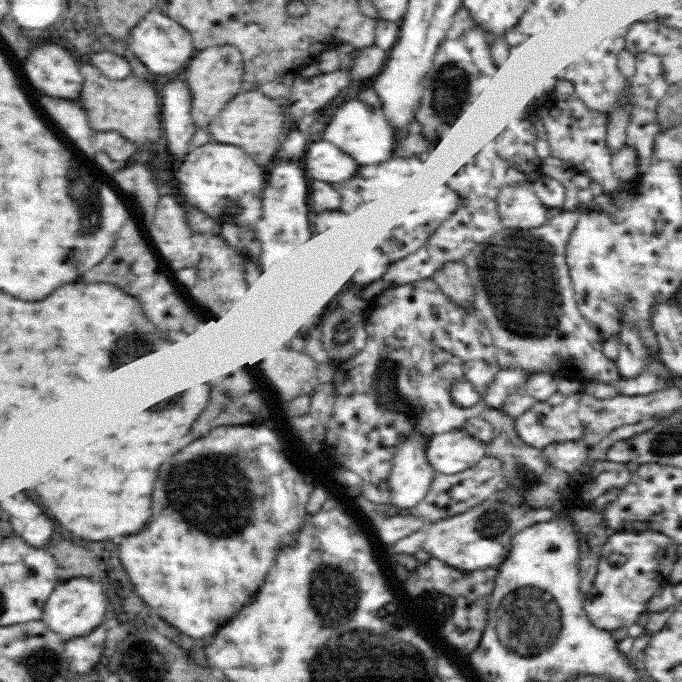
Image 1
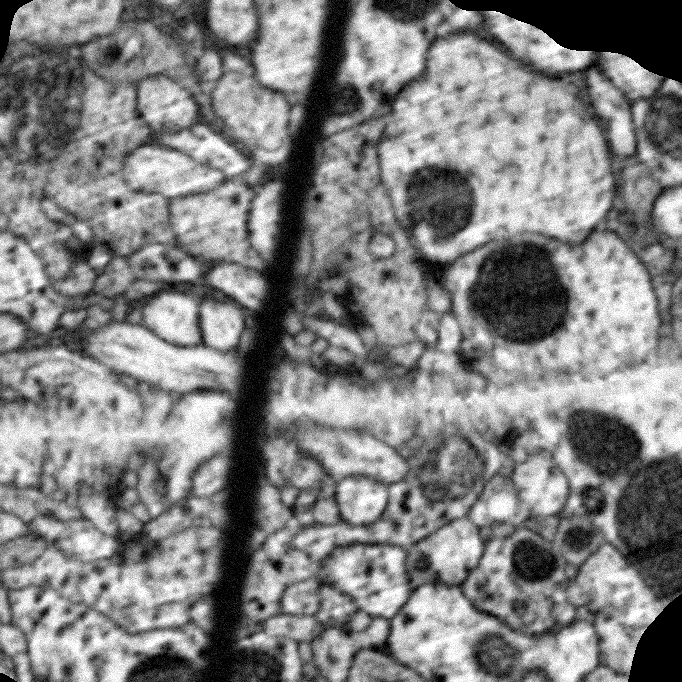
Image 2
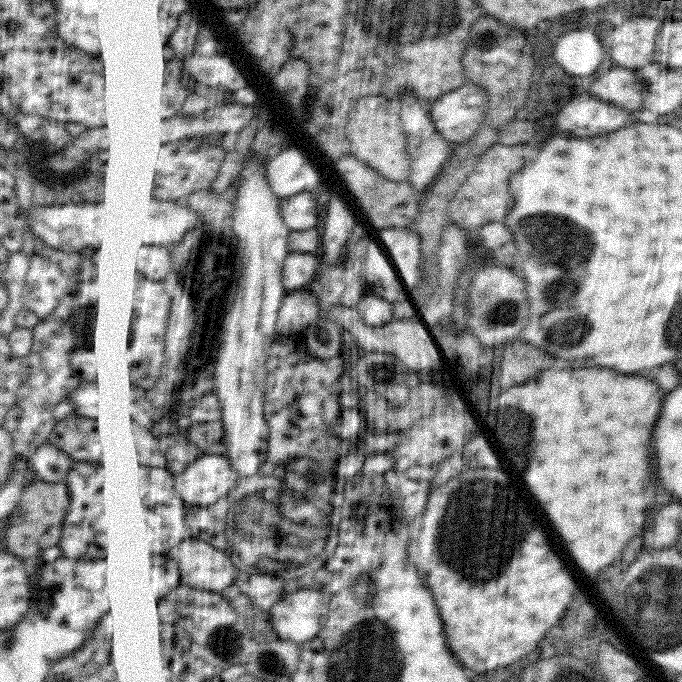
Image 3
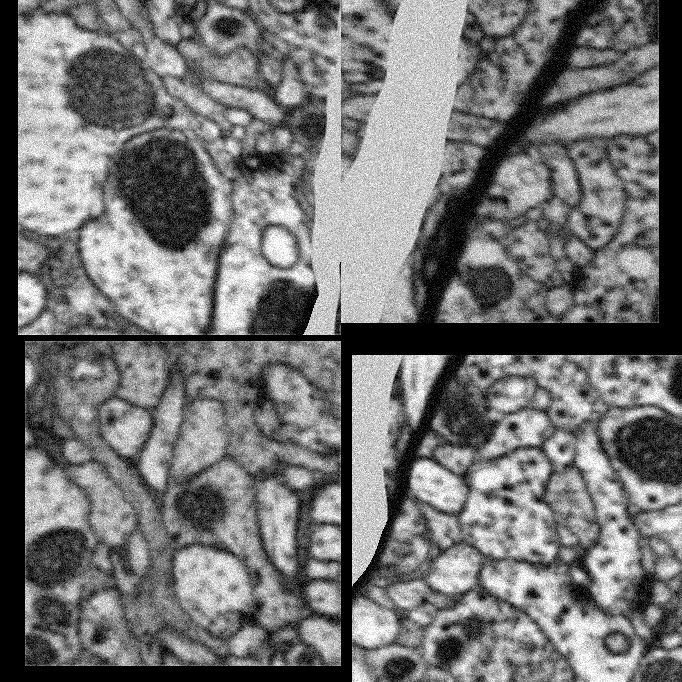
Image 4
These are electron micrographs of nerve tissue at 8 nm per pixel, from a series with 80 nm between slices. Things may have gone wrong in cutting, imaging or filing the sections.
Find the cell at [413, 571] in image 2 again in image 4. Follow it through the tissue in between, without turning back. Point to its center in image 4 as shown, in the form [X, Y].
[457, 571]

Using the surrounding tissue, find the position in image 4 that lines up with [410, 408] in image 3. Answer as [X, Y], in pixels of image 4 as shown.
[211, 61]

